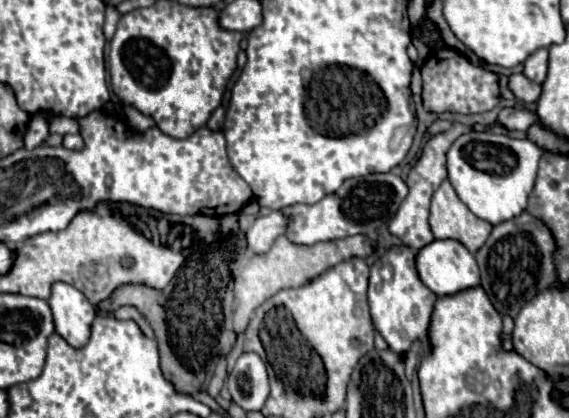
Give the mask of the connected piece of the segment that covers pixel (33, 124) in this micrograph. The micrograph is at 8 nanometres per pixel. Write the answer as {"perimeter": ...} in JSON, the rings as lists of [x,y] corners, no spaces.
{"perimeter":[[[34,117],[28,123],[26,135],[24,135],[24,147],[34,149],[36,145],[42,145],[42,141],[48,137],[48,121],[42,117]]]}

